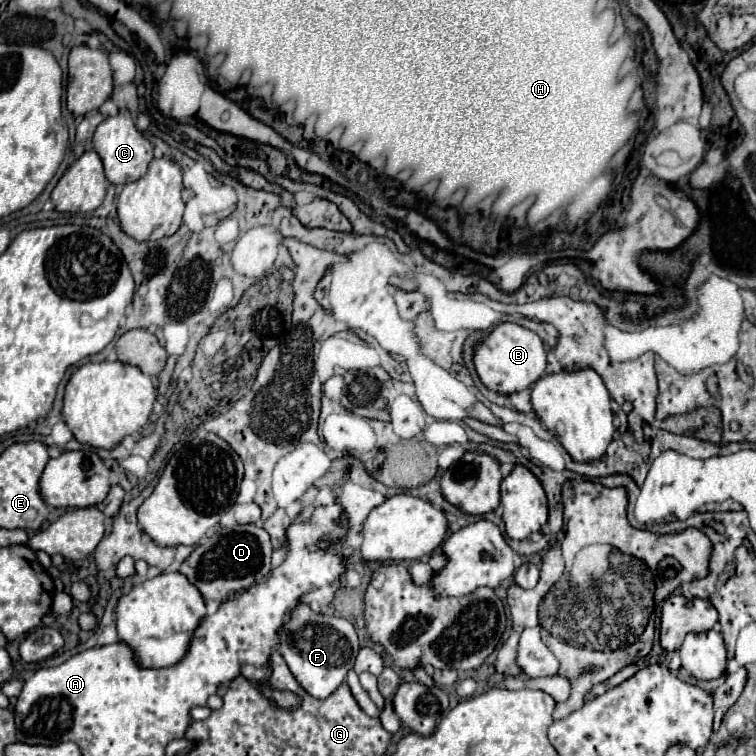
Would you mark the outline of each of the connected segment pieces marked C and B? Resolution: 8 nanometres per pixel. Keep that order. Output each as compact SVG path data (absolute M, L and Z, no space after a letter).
M120 111L114 117L106 117L98 125L98 129L94 133L94 149L96 149L96 153L100 155L100 159L104 163L106 179L114 185L118 185L118 183L126 185L126 183L142 179L146 175L148 163L154 159L152 143L136 129L136 125L134 125L128 111Z
M500 323L488 337L476 343L474 347L474 367L478 371L480 381L502 395L510 395L514 391L528 389L538 377L544 375L546 371L546 349L542 339L518 325L518 323Z

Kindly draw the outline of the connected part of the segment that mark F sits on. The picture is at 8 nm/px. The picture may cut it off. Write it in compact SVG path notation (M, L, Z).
M306 605L292 611L292 619L280 629L280 653L298 683L316 699L326 699L346 679L358 655L358 635L350 621L326 613L312 613Z

